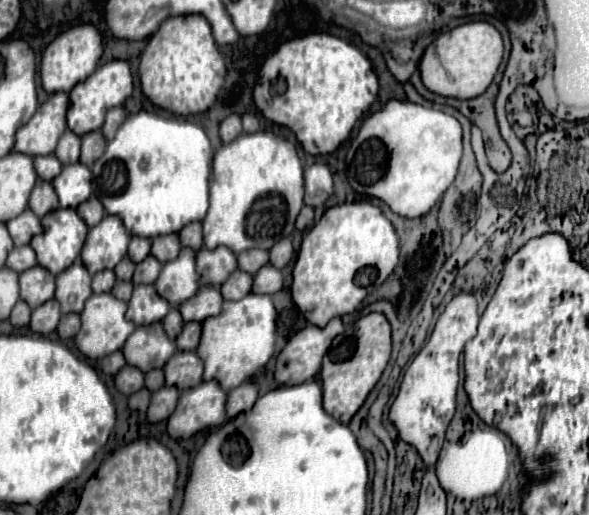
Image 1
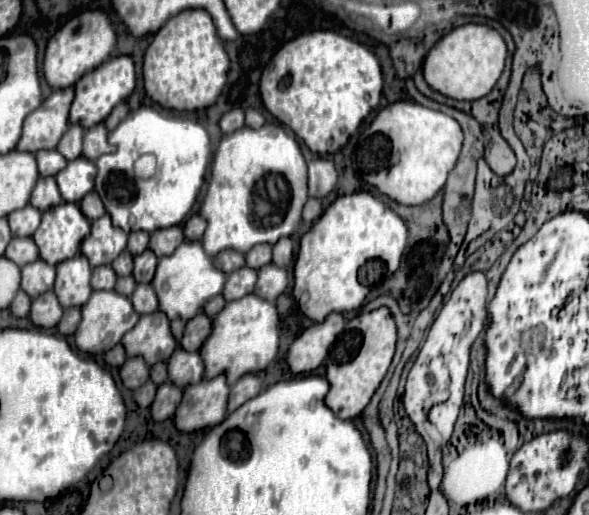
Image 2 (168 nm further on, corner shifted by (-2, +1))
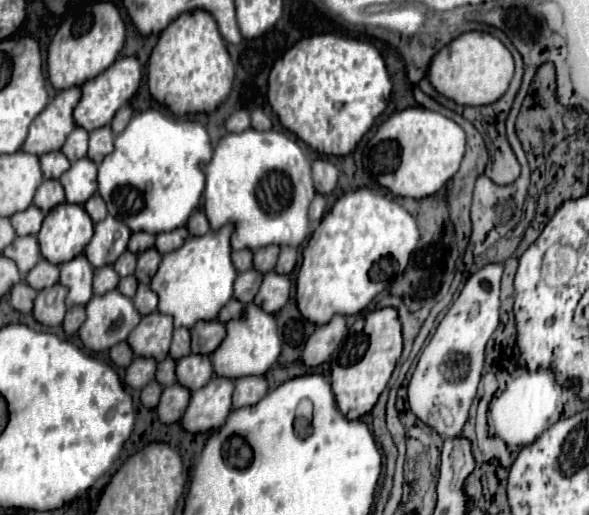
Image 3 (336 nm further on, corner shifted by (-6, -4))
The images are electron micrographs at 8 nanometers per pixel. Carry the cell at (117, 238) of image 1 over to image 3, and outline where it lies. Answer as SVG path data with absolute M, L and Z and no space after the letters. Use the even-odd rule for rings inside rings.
M108 215L104 221L94 225L94 237L84 249L84 255L92 263L92 267L112 265L124 251L130 239L130 229Z

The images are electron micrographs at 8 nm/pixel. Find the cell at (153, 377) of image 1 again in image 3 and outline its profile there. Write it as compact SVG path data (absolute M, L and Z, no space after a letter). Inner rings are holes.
M166 357L164 361L160 361L160 363L158 363L156 381L158 381L162 387L174 385L174 383L176 383L176 375L174 375L174 369L176 369L176 361L174 361L172 357Z

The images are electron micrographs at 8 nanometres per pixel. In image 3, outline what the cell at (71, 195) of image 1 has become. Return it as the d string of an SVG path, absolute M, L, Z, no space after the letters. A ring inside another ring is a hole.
M88 157L72 163L70 169L60 177L60 183L66 191L66 201L76 205L86 203L98 189L96 173L98 173L98 167Z

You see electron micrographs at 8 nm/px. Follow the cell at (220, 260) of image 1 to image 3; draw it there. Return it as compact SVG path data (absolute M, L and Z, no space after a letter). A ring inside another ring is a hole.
M242 249L242 251L232 251L232 263L236 263L238 271L248 271L252 269L252 251Z

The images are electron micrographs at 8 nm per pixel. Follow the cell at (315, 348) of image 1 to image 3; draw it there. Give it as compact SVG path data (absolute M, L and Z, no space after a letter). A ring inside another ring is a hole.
M334 315L326 325L318 327L308 337L304 353L302 353L304 365L316 367L316 365L324 363L334 353L334 349L340 345L344 335L346 335L346 317Z

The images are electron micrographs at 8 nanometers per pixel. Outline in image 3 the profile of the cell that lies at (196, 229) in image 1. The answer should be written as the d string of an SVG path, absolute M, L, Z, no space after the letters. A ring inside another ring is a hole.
M202 211L192 213L192 217L190 217L190 221L188 221L186 227L188 227L190 235L196 235L196 237L206 235L210 231L210 223L208 223L208 219L206 219L206 215Z

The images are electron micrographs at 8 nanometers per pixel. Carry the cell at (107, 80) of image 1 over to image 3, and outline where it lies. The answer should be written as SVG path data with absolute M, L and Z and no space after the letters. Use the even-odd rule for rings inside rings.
M118 57L116 63L112 63L104 73L96 75L94 79L88 79L82 85L82 99L74 109L74 121L78 127L84 127L86 131L94 131L98 127L104 127L112 121L114 113L132 99L142 79L142 69L136 57Z

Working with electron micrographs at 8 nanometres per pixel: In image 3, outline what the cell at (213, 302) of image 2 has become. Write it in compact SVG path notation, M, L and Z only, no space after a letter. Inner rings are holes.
M232 299L232 303L228 303L228 307L224 307L224 311L220 311L218 321L228 323L230 319L240 319L240 317L244 317L244 305L238 299Z

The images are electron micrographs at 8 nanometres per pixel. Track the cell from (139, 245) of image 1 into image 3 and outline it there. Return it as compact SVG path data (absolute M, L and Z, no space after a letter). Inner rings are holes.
M138 231L138 233L132 233L130 235L130 243L128 243L128 251L132 251L134 255L140 255L144 253L148 247L154 245L154 237L148 235L146 231Z

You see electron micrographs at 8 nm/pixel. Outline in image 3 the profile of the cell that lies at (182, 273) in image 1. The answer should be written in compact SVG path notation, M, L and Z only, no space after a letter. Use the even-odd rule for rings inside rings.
M228 223L218 231L208 231L202 237L188 237L186 243L162 255L162 263L150 281L150 289L158 295L158 311L174 319L174 327L192 329L198 321L212 321L232 297L232 285L238 275L230 259L230 237L234 225Z

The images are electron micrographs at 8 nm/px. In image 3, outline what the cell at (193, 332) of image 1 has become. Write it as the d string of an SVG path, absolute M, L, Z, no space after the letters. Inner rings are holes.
M220 321L212 323L196 323L192 333L192 353L204 353L210 355L216 351L216 347L224 341L226 327Z

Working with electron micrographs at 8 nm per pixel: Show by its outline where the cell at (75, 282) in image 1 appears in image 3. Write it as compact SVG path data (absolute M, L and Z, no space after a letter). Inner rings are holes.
M78 255L76 259L60 265L60 283L68 287L68 307L88 303L88 299L92 297L92 275L94 269L88 263L88 259L84 259L84 255Z

